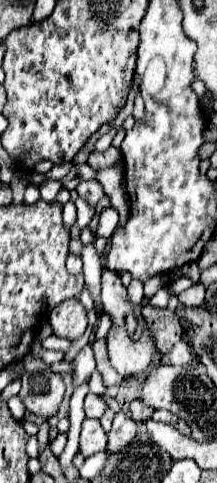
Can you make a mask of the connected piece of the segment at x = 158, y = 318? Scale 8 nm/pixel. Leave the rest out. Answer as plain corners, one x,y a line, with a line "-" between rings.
144,306
142,316
156,334
158,352
168,352
176,342
180,342
184,338
184,328
182,328
176,312
168,310
168,308
156,310
152,306

